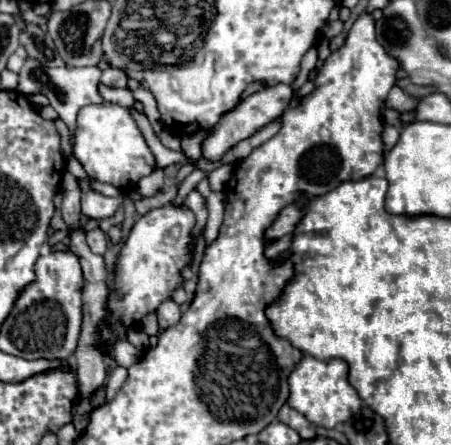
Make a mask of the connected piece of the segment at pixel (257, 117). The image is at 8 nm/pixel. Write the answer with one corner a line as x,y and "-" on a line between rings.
280,83
280,85
266,87
266,89
258,91
258,93
252,93
250,97
246,97
242,103
238,103
236,109
228,111
228,113
218,121
218,125
214,127
214,133
212,133
212,135
204,141
204,145
202,145
202,156
206,157
206,159
212,159
212,163
220,161
220,159
224,157
224,153
226,153
228,149
232,149
238,141
242,141
242,139
254,135
258,129
262,129
262,127
268,125
270,121
278,119
278,117
288,109
288,101
292,99
292,95
294,95
292,87

